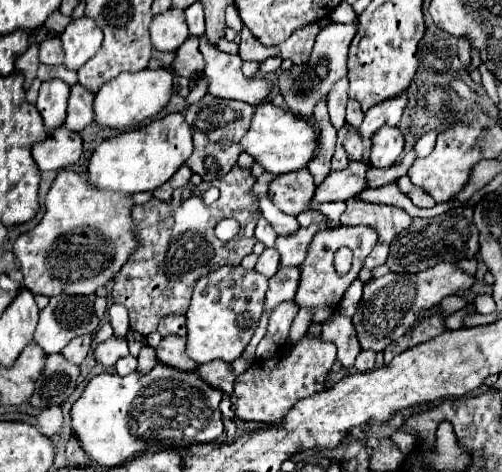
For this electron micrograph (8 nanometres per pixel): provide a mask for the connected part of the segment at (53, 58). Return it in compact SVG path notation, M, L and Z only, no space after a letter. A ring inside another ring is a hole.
M51 36L47 40L41 42L41 48L39 48L39 60L43 64L61 64L63 60L63 48L61 48L61 40L57 36Z

